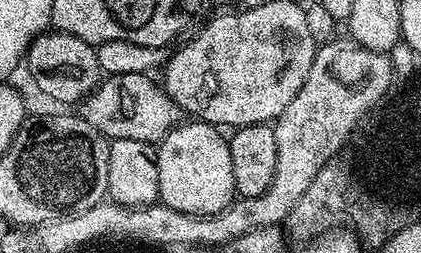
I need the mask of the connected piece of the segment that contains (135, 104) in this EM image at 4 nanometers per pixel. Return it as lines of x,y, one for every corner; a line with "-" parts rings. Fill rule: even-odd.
117,74
100,80
98,89
84,97
81,102
81,116
93,127
97,127
104,137
117,139
137,139
158,143
163,136
180,124
181,111
173,99
164,91
162,84
154,76
141,74

